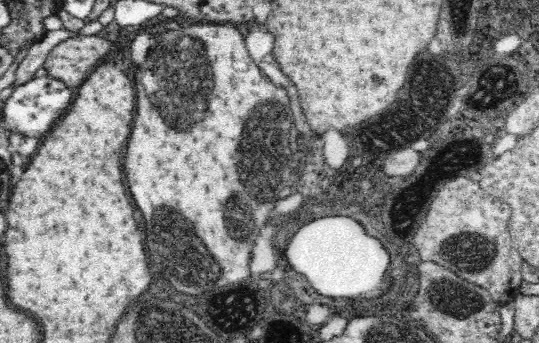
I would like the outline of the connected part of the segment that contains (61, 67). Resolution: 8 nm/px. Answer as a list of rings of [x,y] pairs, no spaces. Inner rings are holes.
[[[78,35],[56,45],[43,67],[51,76],[77,89],[96,67],[118,53],[118,48],[118,41],[110,41],[106,37]]]

